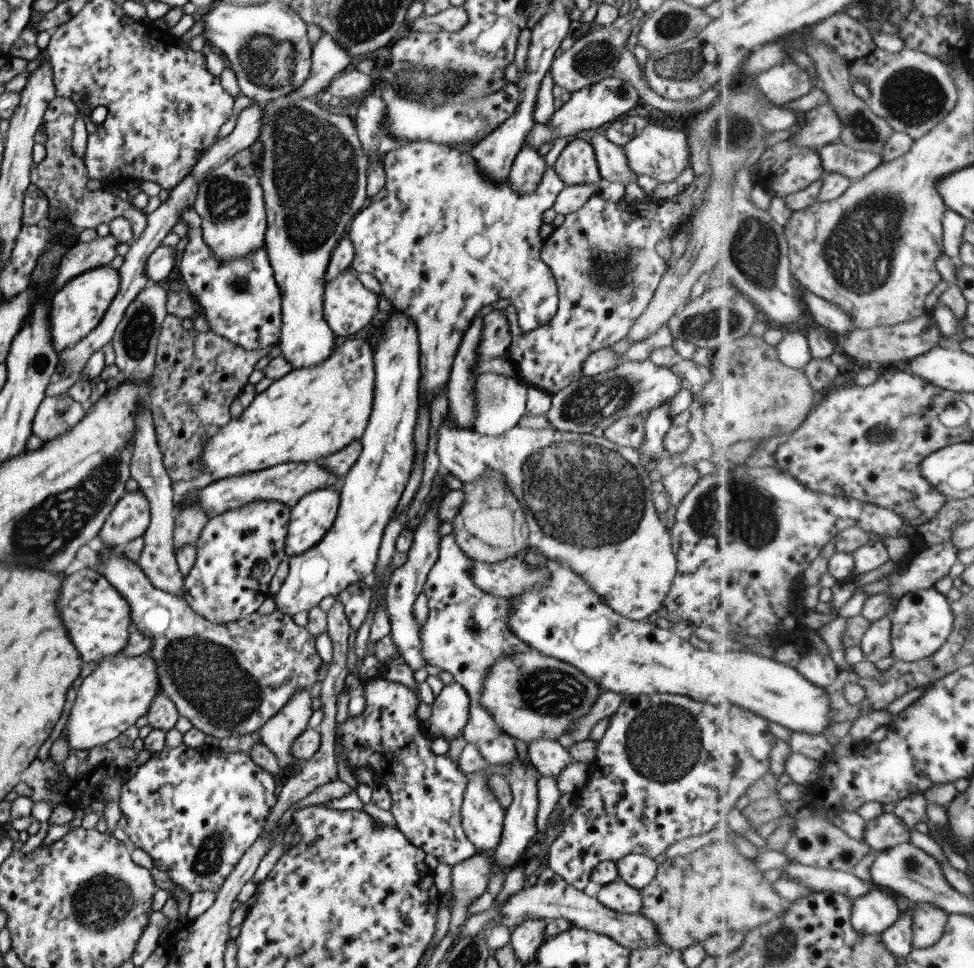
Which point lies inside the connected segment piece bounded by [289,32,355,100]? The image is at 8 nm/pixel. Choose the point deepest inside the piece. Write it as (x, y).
(329, 59)

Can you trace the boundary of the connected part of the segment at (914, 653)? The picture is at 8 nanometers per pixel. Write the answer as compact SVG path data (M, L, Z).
M936 587L908 593L898 604L892 614L893 636L895 641L894 659L906 662L921 661L934 656L946 646L955 631L955 609L948 596Z

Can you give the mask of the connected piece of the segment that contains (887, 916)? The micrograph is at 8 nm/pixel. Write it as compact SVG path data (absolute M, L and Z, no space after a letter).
M882 887L858 898L853 911L856 930L863 934L883 935L903 916L896 899L894 893L890 894Z

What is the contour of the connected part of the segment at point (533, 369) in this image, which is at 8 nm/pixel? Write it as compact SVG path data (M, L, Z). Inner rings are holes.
M707 175L697 176L685 190L671 199L645 200L628 202L624 198L620 202L604 200L603 196L594 195L582 208L565 215L565 221L559 228L554 228L543 242L540 258L548 265L554 274L559 306L557 313L548 324L530 332L521 330L518 324L518 314L513 304L509 304L503 311L508 318L511 345L508 355L514 367L517 378L528 387L542 389L548 394L556 394L568 384L576 382L582 375L584 360L597 350L613 346L626 337L642 312L648 308L650 300L655 295L660 279L669 263L656 253L656 244L663 238L671 238L682 226L691 220L704 204L704 192L708 186Z

